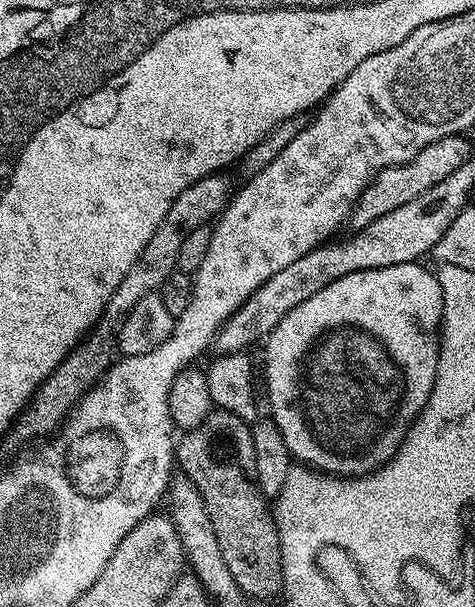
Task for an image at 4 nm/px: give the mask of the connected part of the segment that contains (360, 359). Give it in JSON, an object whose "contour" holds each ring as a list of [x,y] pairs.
{"contour":[[[412,261],[343,275],[287,311],[264,338],[268,416],[279,427],[294,462],[348,479],[374,473],[395,456],[435,383],[443,291],[436,272],[423,266]]]}

